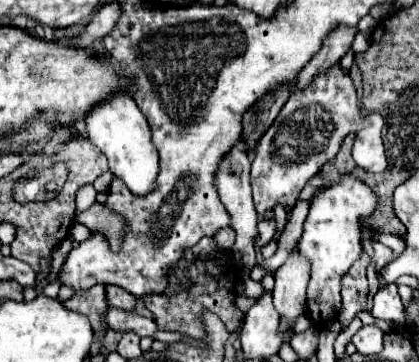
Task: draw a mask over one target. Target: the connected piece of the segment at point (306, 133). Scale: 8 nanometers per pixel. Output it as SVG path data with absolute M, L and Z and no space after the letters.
M338 65L318 75L314 83L298 91L282 107L282 115L274 119L270 129L258 141L252 161L252 191L258 213L268 213L276 203L292 207L304 185L318 175L318 171L336 157L342 139L348 133L356 133L358 151L368 151L368 163L362 169L372 173L384 173L388 167L384 143L382 143L384 119L376 111L366 113L358 107L356 89L350 75L342 73Z

